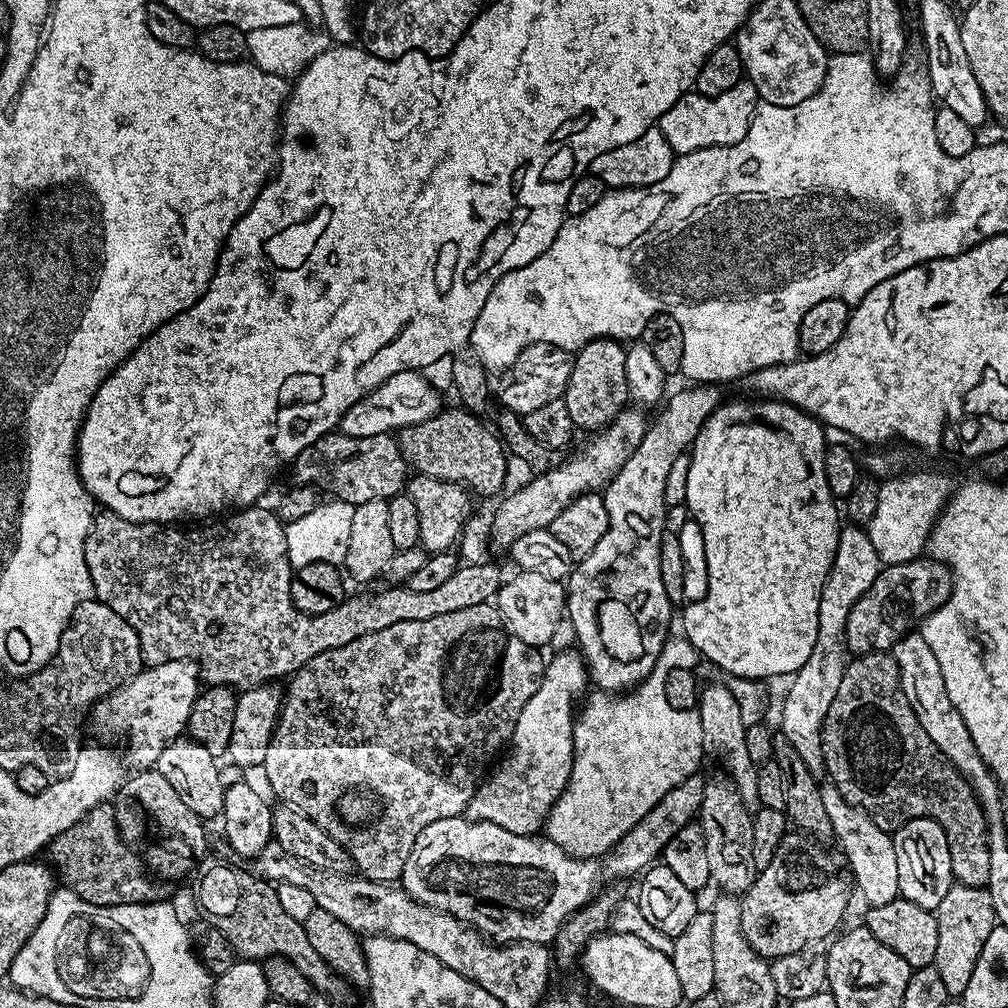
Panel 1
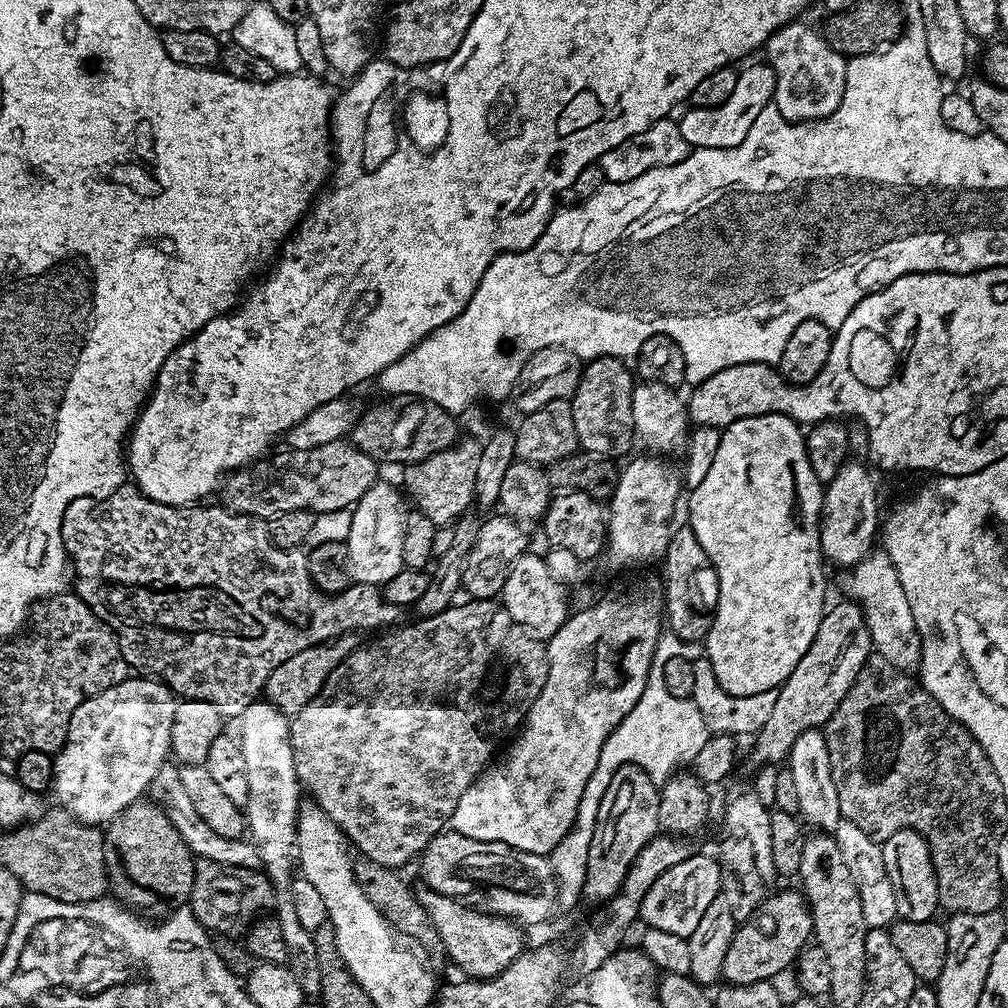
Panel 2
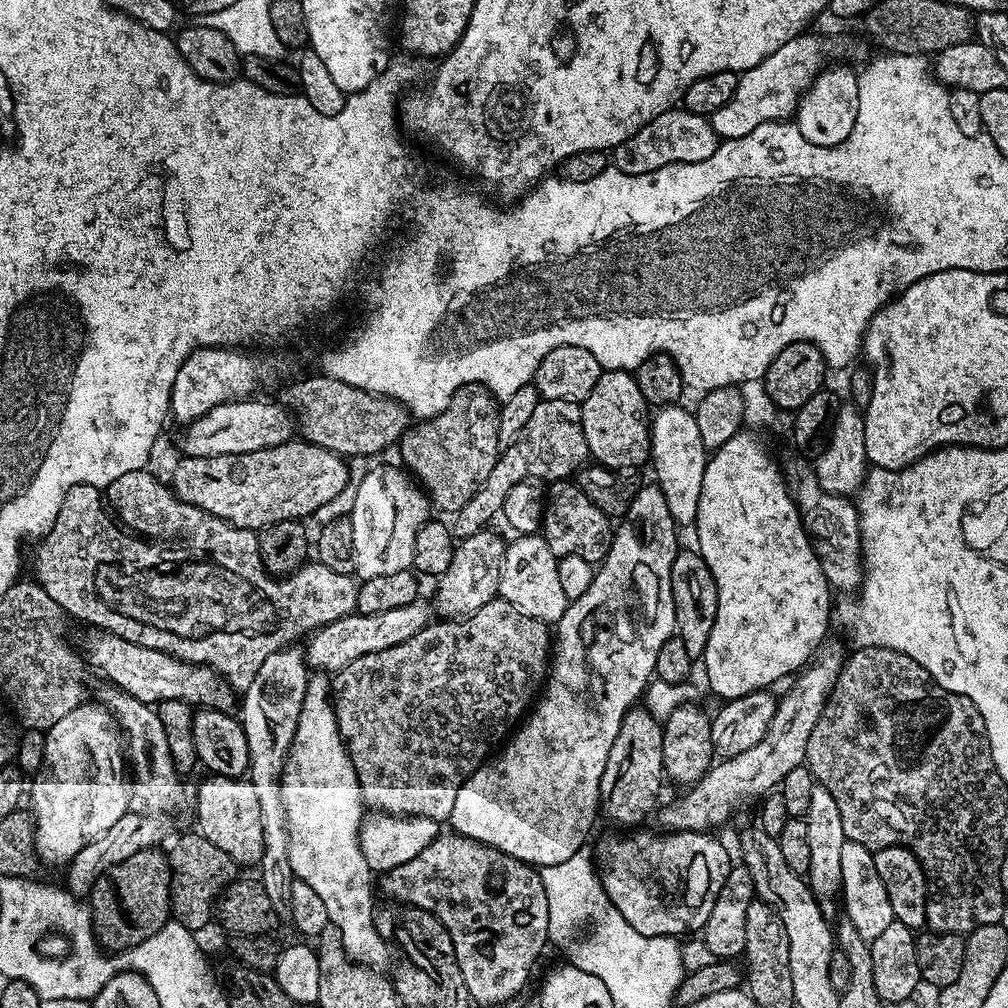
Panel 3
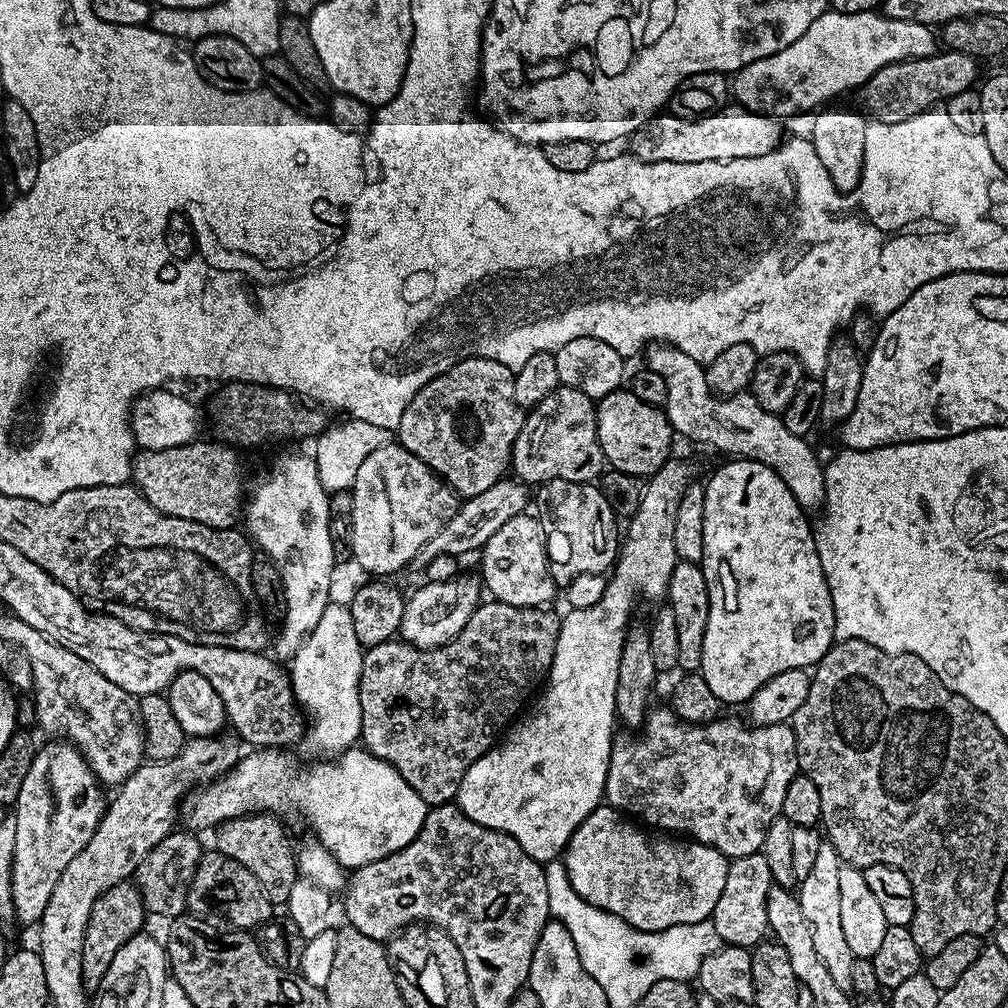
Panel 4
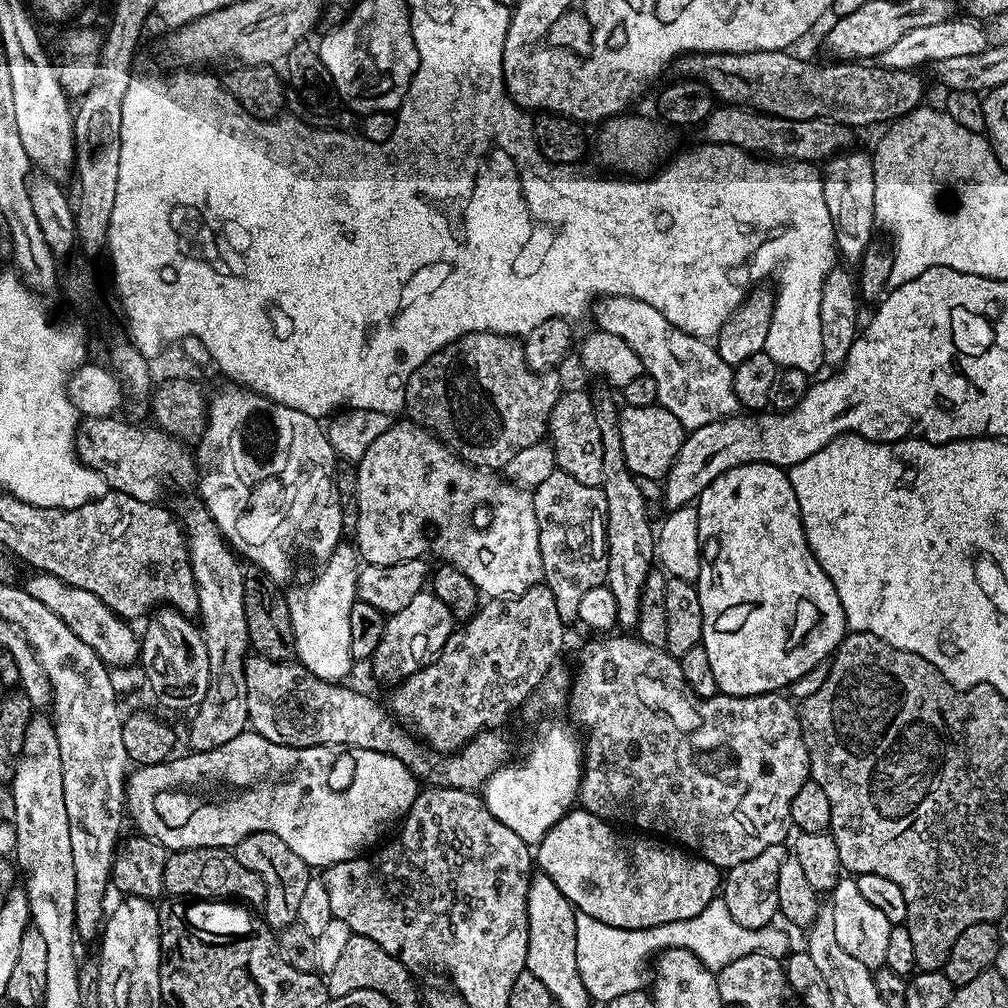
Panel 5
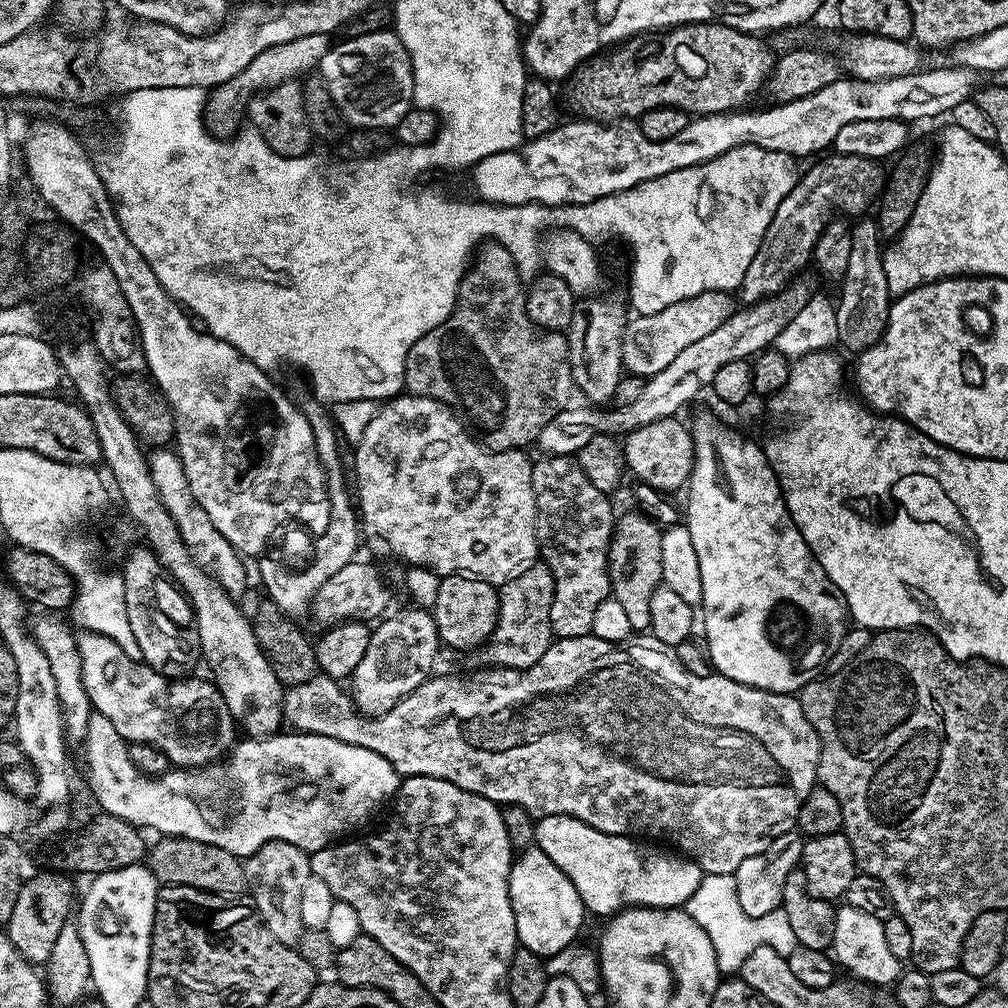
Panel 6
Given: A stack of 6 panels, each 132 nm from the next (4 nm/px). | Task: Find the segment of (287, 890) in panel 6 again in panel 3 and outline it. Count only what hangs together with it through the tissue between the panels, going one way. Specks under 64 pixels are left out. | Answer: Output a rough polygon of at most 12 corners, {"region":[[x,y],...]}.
{"region":[[205,775],[196,824],[238,866],[264,853],[251,779]]}

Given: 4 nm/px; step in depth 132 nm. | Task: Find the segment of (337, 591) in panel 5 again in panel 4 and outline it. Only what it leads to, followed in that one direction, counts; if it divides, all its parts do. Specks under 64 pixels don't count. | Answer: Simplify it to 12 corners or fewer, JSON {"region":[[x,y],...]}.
{"region":[[329,603],[290,661],[312,719],[302,745],[332,758],[360,740],[365,649]]}

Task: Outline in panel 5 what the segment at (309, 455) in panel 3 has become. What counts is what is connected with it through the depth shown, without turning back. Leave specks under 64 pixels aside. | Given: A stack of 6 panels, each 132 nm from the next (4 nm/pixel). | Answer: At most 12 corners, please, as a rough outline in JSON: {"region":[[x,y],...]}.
{"region":[[89,416],[76,456],[109,489],[155,504],[197,479],[193,453],[155,426]]}

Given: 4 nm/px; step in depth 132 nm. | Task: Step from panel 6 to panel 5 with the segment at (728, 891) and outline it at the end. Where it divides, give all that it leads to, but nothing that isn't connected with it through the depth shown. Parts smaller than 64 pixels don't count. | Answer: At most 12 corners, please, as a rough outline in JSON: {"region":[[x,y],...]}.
{"region":[[723,899],[694,918],[615,928],[576,913],[578,970],[603,1006],[685,948],[713,970],[789,955],[777,926],[738,926]]}

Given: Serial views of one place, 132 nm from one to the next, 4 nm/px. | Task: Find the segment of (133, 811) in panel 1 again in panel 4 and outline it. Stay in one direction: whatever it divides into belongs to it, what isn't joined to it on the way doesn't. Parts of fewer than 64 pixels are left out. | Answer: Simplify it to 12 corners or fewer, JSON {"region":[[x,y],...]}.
{"region":[[135,883],[94,902],[82,942],[82,982],[99,989],[114,954],[143,928]]}

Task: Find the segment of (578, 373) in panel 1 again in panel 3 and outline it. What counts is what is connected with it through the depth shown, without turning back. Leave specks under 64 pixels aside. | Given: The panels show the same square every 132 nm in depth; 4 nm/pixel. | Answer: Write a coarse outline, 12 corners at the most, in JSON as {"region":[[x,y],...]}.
{"region":[[601,371],[580,404],[589,457],[647,465],[650,405],[632,372]]}

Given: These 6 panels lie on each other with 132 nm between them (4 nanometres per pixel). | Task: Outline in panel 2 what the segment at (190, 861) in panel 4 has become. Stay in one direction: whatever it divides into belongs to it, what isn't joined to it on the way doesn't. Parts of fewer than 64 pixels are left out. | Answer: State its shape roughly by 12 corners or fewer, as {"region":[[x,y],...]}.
{"region":[[196,860],[190,912],[239,937],[273,904],[263,871]]}

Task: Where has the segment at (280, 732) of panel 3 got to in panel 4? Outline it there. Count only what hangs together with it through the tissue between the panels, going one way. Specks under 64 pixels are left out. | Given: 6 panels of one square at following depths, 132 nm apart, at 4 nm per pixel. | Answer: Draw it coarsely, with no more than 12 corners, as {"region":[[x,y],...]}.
{"region":[[280,456],[242,512],[282,574],[274,656],[330,603],[337,545],[315,459]]}

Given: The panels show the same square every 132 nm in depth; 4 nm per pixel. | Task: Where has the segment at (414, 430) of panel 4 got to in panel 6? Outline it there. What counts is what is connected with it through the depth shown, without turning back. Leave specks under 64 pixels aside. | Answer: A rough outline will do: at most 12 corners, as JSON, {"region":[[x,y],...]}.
{"region":[[504,244],[422,334],[404,388],[527,449],[569,407],[568,337],[539,328]]}

